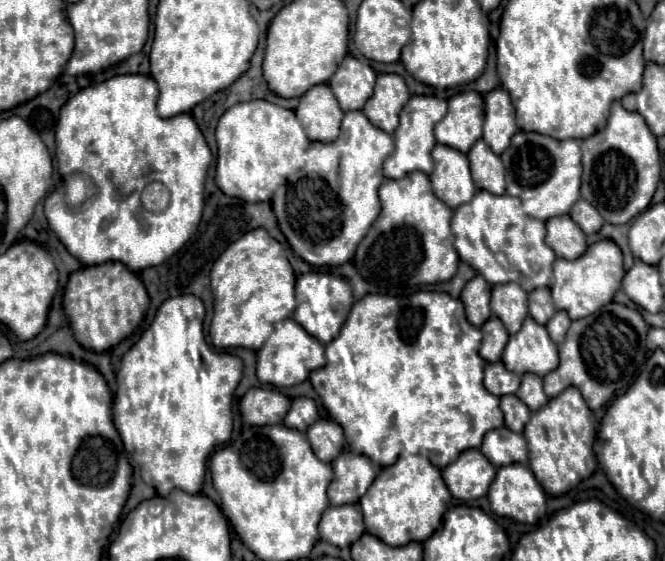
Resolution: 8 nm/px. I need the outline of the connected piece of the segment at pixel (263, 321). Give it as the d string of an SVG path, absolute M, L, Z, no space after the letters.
M255 228L217 258L211 268L214 313L209 336L219 350L251 348L259 350L271 332L275 318L289 318L295 310L295 274L283 252L283 246L263 228Z

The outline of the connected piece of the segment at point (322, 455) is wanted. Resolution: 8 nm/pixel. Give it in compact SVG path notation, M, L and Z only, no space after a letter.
M317 420L307 430L307 440L319 460L331 462L343 450L343 428L333 420Z

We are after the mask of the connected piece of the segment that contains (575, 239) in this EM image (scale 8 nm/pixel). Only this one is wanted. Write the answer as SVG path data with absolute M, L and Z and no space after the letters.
M567 214L555 216L555 218L547 220L545 224L547 224L545 242L557 256L573 260L585 252L585 248L587 248L585 234Z

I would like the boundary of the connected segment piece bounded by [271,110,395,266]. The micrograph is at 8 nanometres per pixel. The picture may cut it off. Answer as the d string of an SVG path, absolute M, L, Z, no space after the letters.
M361 110L345 114L337 140L309 146L301 178L277 190L271 200L279 228L297 256L311 266L341 266L353 260L359 242L379 216L377 190L385 180L383 160L393 146L393 136L373 126Z

